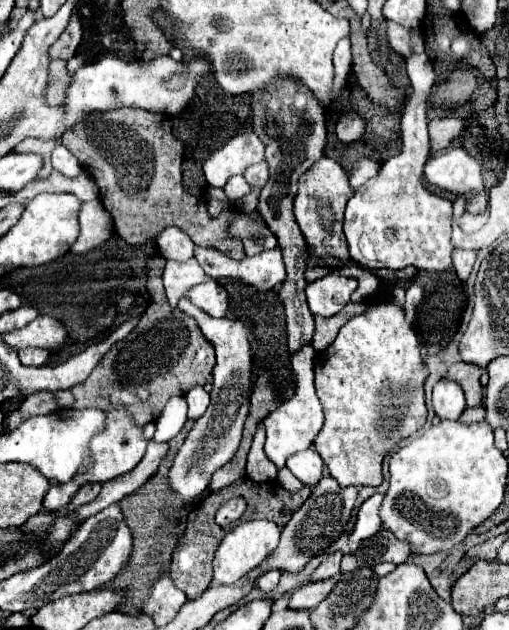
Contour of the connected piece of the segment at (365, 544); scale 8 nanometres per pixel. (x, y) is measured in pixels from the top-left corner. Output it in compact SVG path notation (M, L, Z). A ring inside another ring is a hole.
M380 530L372 538L366 538L360 542L356 550L358 566L376 566L380 562L392 562L392 564L404 564L410 558L410 546L406 542L396 540L396 536L390 530Z

